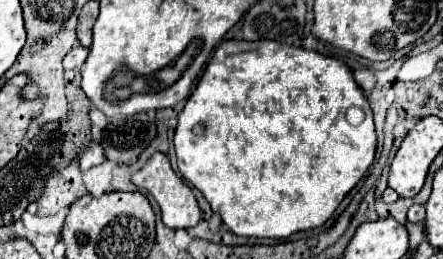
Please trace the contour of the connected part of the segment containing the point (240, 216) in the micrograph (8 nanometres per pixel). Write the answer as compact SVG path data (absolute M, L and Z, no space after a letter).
M224 40L214 50L214 56L208 62L196 90L192 92L184 110L178 116L174 146L176 146L180 174L204 194L212 210L222 216L222 222L228 226L230 232L238 236L256 236L256 238L288 238L294 232L322 226L334 214L344 196L358 184L358 180L370 168L376 152L376 130L374 130L370 104L362 88L356 84L352 70L342 60L332 56L322 56L314 50L306 50L300 46L286 46L274 40L256 42L254 50L242 52L242 40Z

